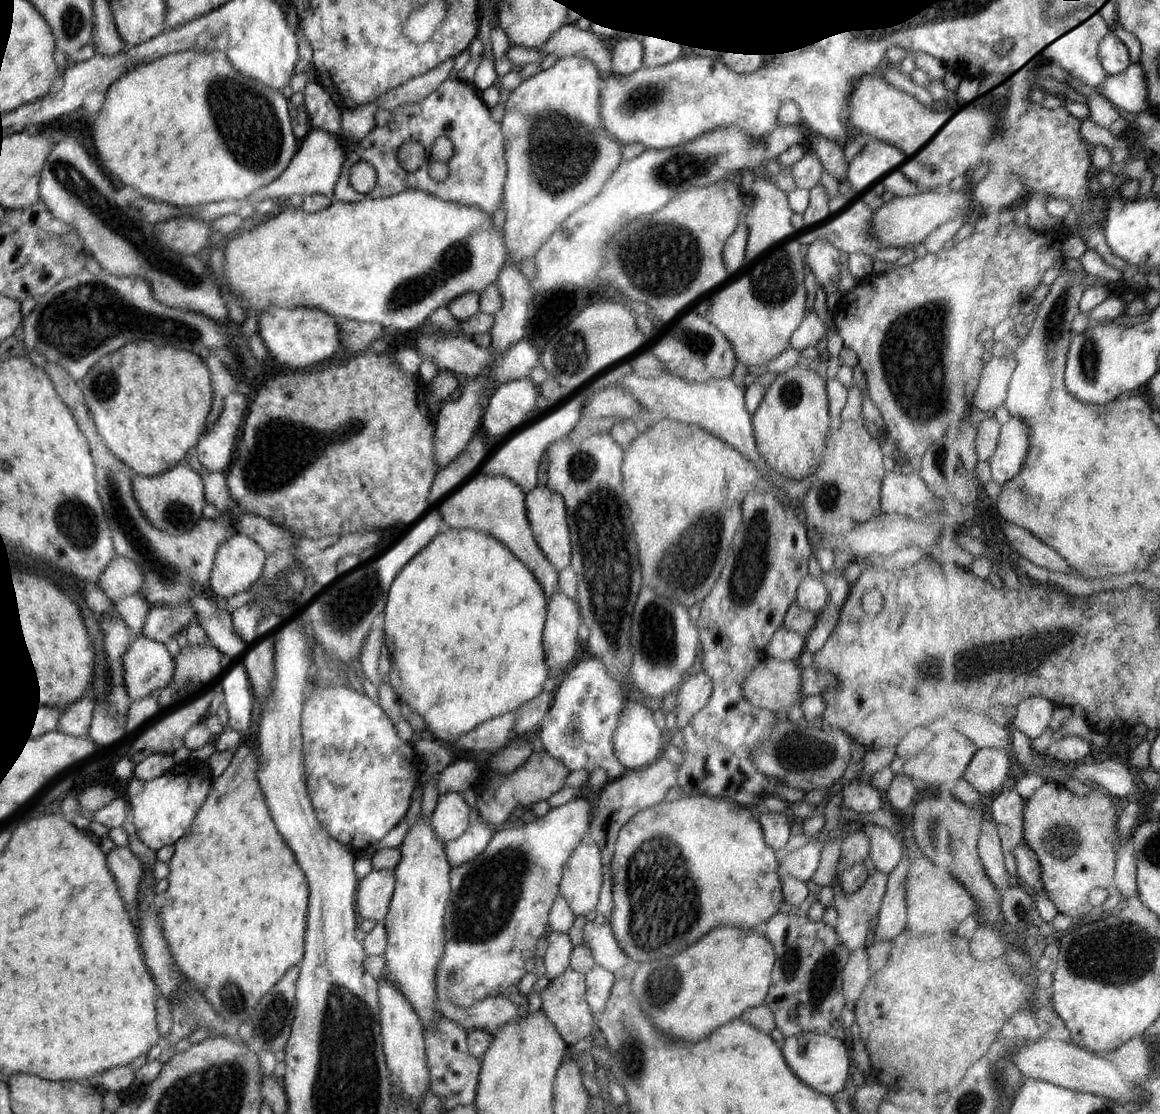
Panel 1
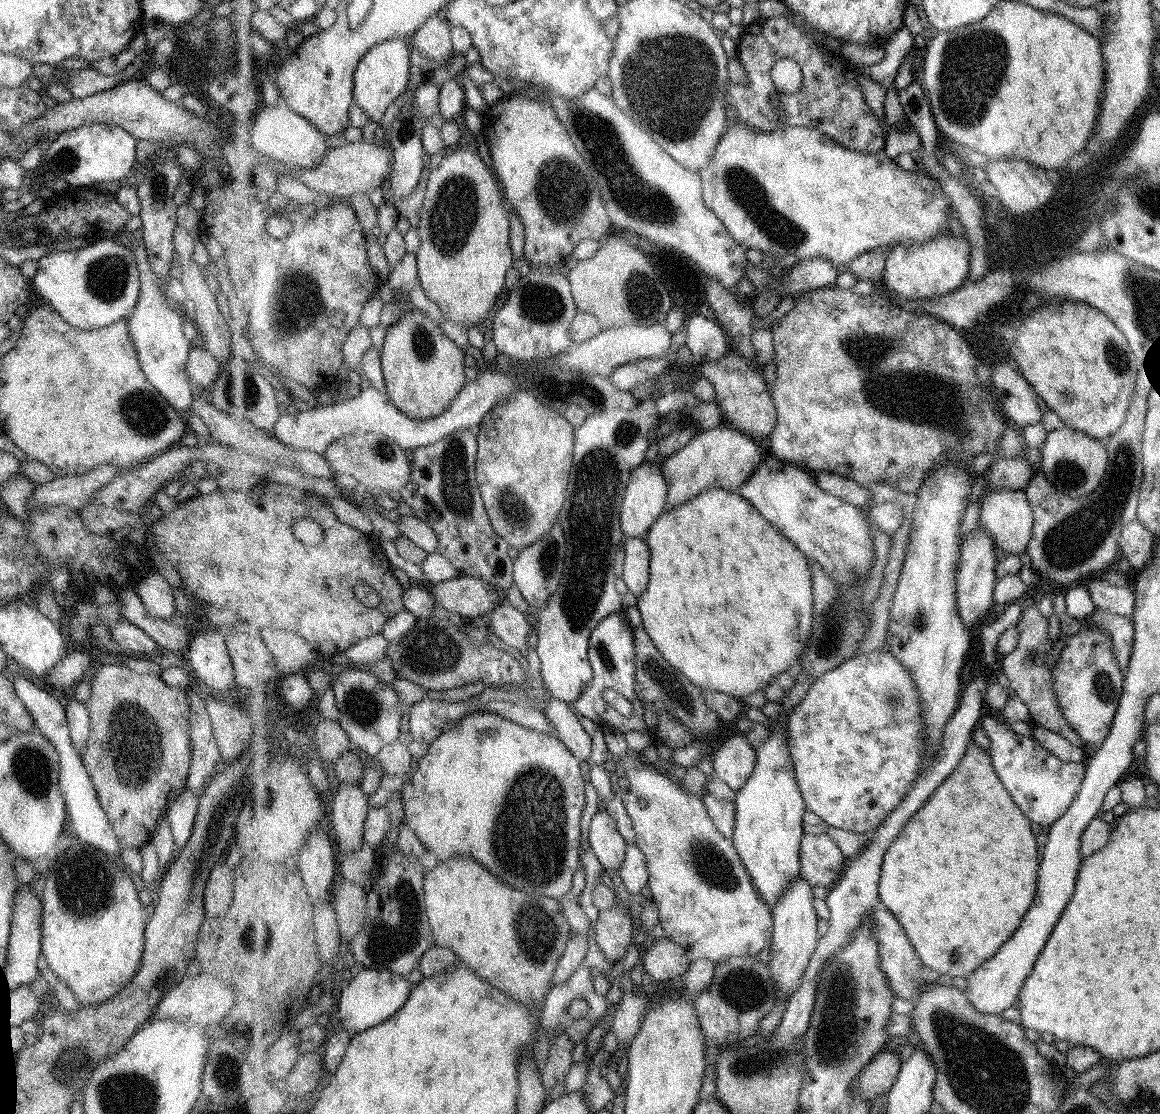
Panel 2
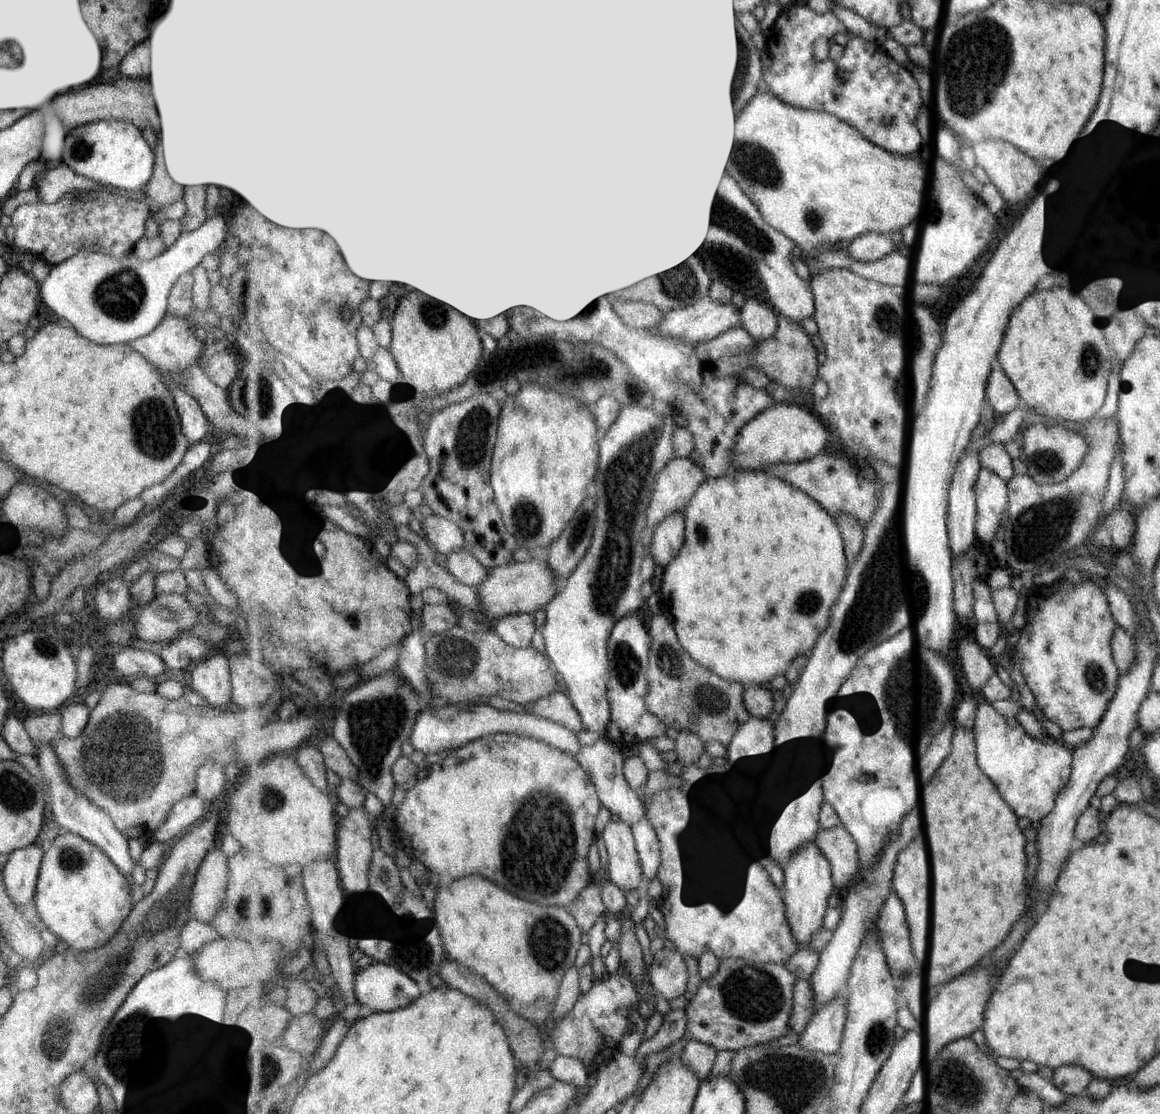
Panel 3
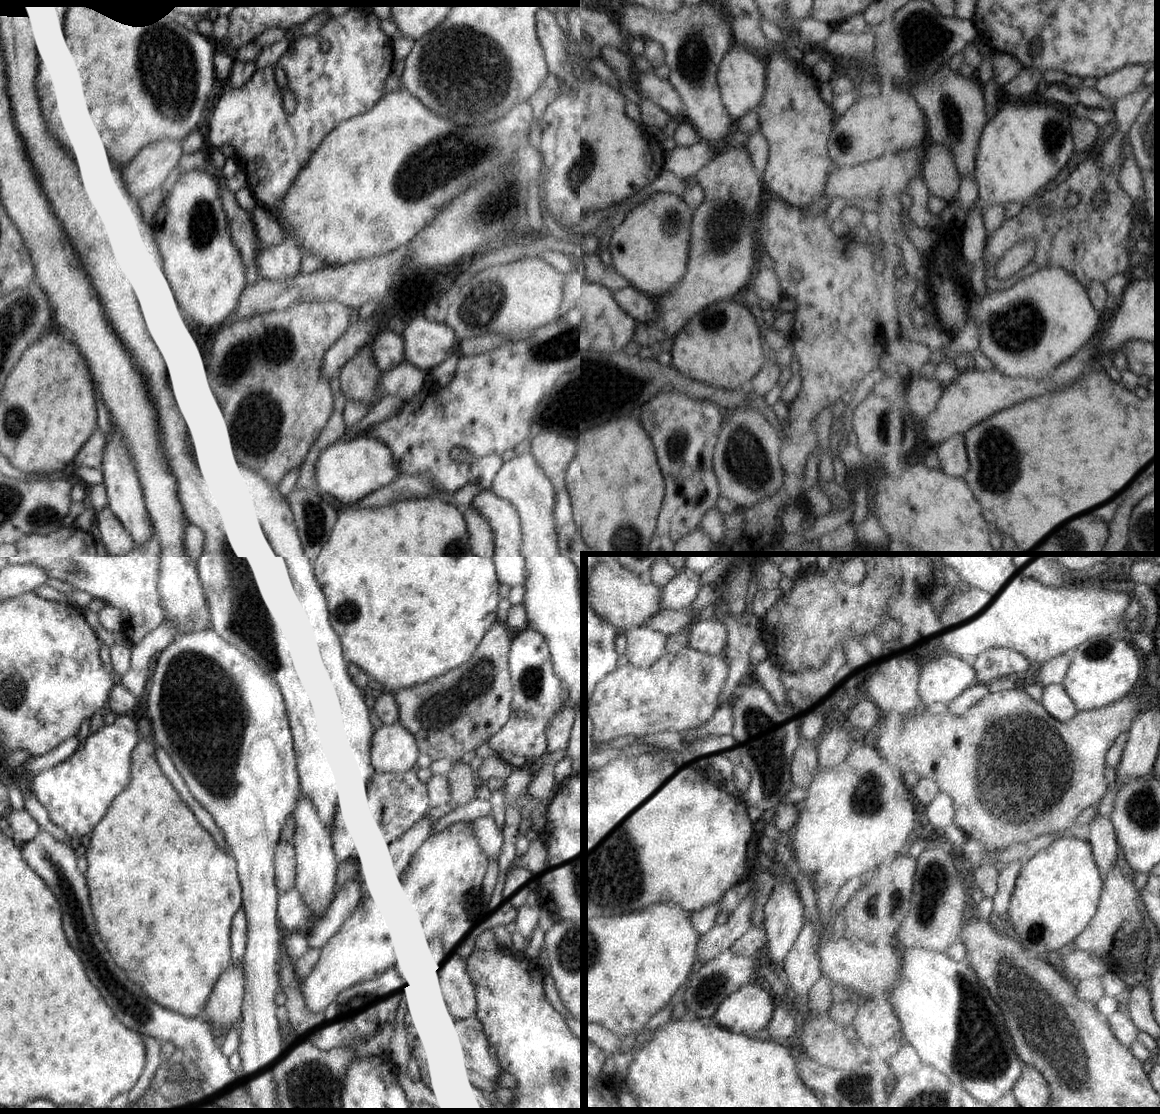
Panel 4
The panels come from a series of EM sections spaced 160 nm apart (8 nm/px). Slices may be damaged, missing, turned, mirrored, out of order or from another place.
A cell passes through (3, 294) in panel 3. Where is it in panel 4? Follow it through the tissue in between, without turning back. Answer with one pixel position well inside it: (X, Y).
(1144, 359)

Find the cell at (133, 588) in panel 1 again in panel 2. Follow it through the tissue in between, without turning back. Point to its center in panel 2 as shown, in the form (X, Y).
(1136, 546)

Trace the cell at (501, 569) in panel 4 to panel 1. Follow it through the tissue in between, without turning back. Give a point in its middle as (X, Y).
(544, 512)

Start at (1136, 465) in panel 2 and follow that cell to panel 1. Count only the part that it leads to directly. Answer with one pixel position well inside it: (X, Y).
(168, 564)

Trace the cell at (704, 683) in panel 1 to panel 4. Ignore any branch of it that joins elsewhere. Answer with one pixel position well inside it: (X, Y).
(642, 647)

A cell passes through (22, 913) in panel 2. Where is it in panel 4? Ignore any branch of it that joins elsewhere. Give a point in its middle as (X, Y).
(1104, 846)

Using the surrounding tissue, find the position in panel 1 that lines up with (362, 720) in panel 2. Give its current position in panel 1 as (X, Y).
(842, 817)

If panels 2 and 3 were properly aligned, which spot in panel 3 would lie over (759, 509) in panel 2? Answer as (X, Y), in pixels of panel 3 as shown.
(802, 496)

